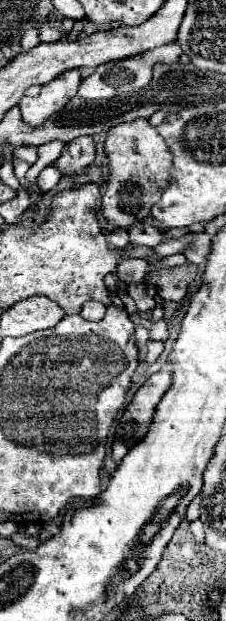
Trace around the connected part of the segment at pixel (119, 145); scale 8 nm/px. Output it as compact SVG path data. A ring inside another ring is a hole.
M134 119L118 123L108 129L104 141L108 181L102 189L102 215L114 227L130 227L150 215L150 207L160 199L170 179L172 155L158 129L148 119Z

